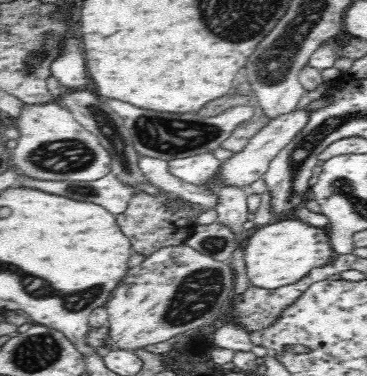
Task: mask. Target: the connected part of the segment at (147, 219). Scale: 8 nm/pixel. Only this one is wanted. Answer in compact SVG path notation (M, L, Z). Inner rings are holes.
M137 191L128 202L126 209L118 214L118 225L124 235L132 241L132 251L145 258L162 247L187 245L188 238L194 233L201 214L200 207L183 201L178 194L158 191L155 194Z

